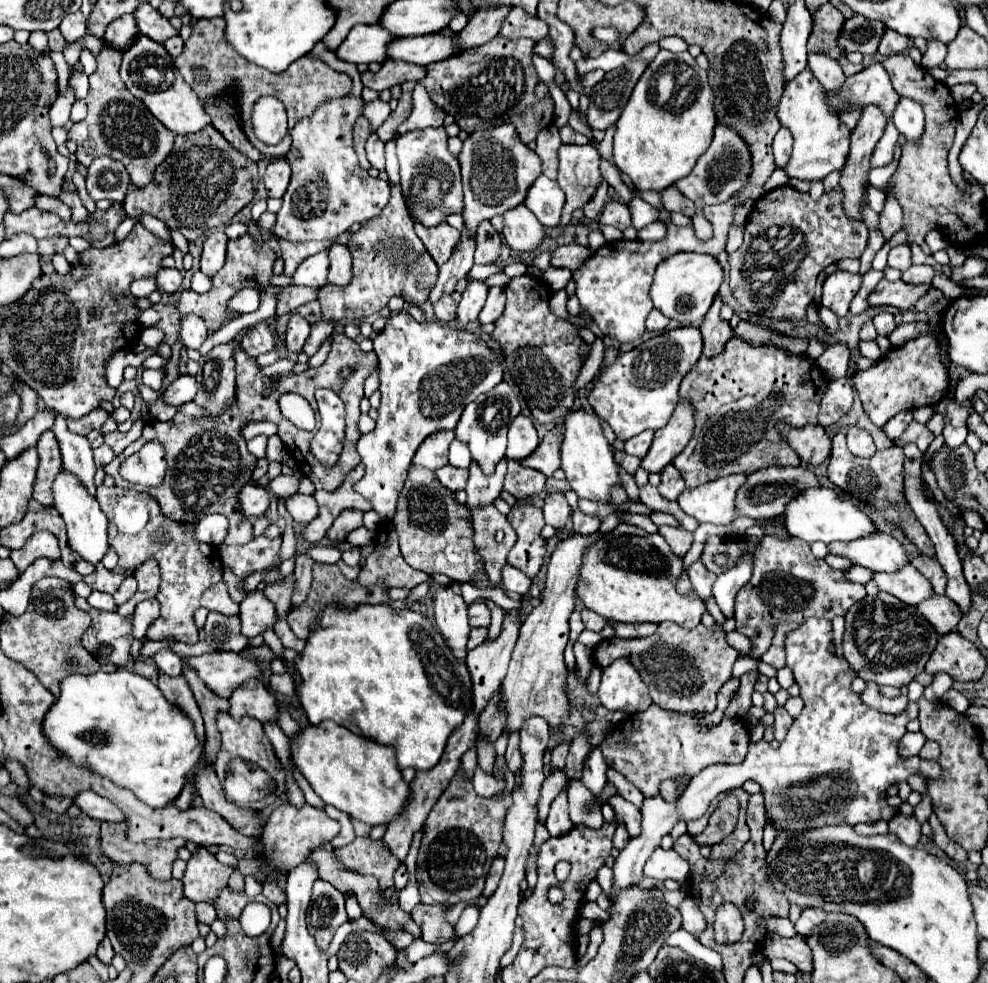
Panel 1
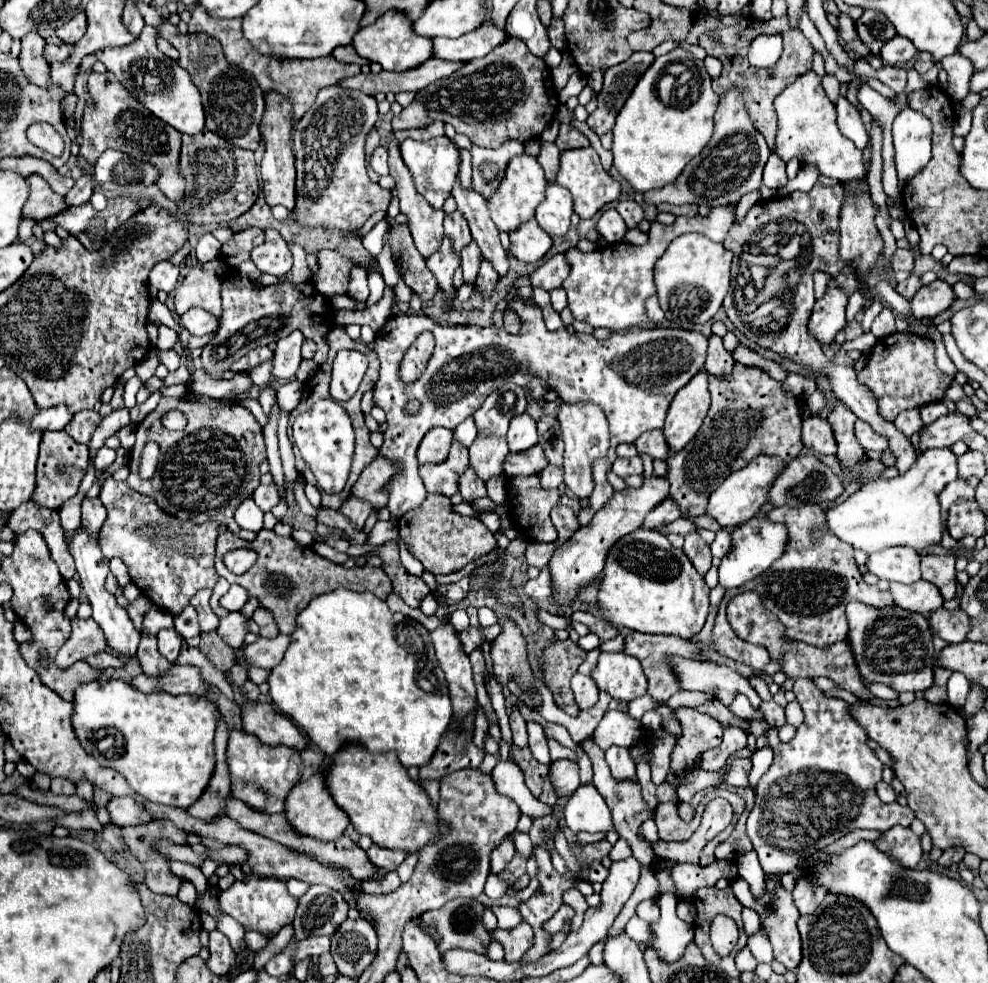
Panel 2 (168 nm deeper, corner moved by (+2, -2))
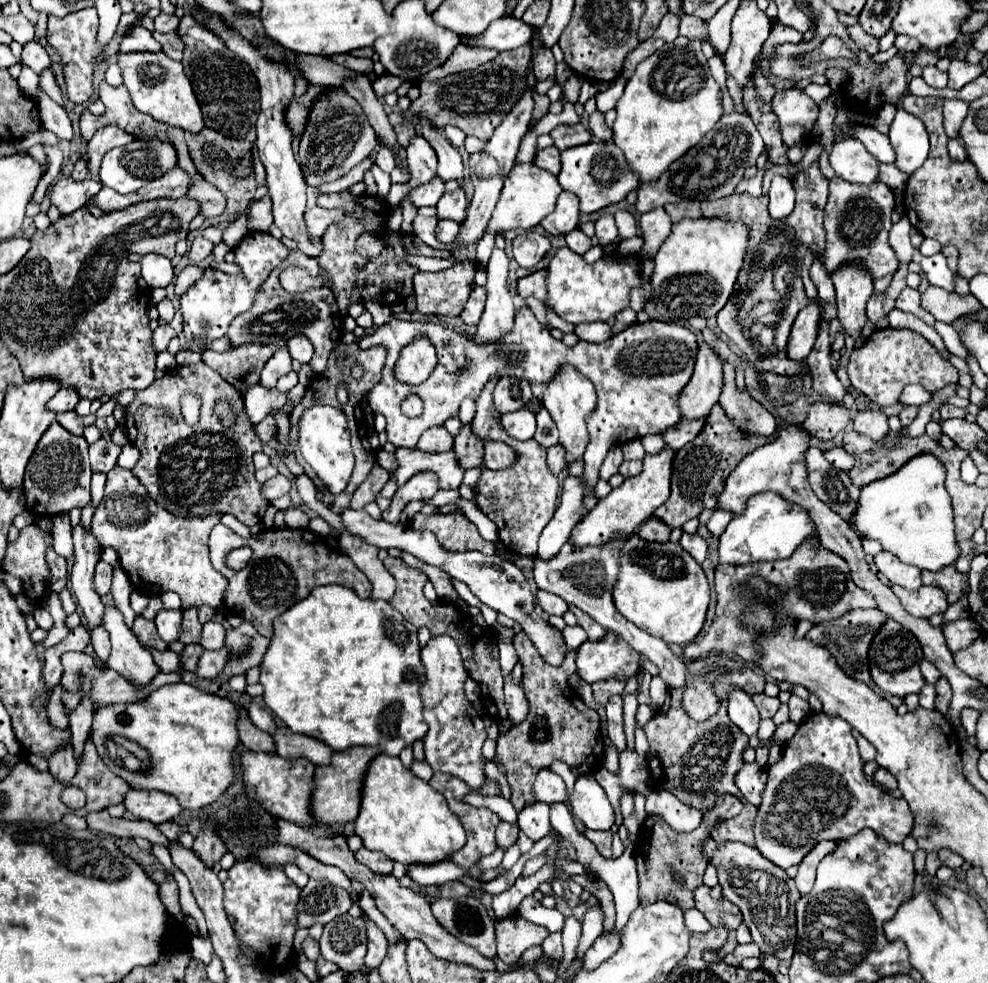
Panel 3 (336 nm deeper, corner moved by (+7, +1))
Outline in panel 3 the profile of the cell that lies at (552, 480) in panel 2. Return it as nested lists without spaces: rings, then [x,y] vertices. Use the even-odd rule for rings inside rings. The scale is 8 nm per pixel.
[[[555,444],[547,450],[547,464],[549,464],[549,470],[553,474],[559,474],[567,462],[565,462],[565,448],[561,448],[561,444]]]

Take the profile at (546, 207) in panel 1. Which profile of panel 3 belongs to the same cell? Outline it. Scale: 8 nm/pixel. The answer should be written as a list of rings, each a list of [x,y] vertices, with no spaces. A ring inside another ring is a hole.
[[[563,192],[555,210],[541,220],[541,228],[553,236],[565,236],[579,224],[579,198],[571,192]]]

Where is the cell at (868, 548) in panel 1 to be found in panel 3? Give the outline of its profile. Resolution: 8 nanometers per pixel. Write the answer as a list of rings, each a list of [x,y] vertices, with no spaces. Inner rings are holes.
[[[885,550],[875,556],[875,564],[877,564],[879,572],[889,578],[891,584],[899,584],[907,590],[919,590],[919,586],[921,586],[919,568],[915,568],[911,564],[903,564],[899,558],[895,558],[891,552],[885,552]]]

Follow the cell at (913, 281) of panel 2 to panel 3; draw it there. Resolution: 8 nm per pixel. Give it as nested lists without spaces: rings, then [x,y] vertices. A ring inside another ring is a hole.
[[[905,288],[899,298],[895,300],[895,308],[897,310],[903,310],[903,312],[911,312],[915,316],[919,316],[921,320],[925,320],[927,324],[935,324],[935,318],[931,314],[927,314],[923,308],[921,308],[921,294],[913,288]]]

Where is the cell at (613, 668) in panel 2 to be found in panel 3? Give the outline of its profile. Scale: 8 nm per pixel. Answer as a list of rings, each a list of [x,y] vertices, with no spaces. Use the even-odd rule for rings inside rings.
[[[607,632],[603,640],[587,640],[577,648],[577,672],[589,684],[609,678],[629,680],[639,670],[639,658],[641,654],[625,640]]]

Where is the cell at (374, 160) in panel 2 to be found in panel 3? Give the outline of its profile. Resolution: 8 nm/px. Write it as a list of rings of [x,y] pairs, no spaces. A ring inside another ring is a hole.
[[[381,146],[381,148],[377,150],[377,154],[375,154],[375,164],[377,164],[383,172],[391,172],[391,170],[395,168],[395,158],[393,158],[391,150],[385,148],[385,146]]]

